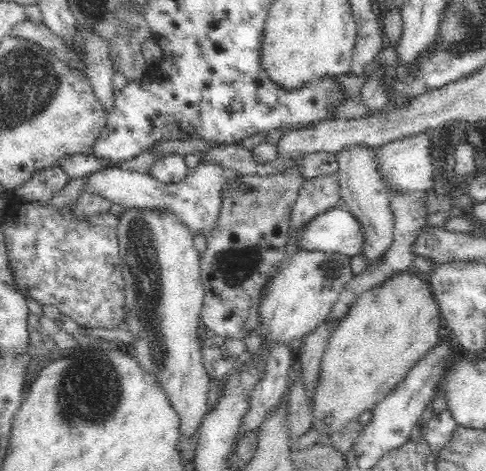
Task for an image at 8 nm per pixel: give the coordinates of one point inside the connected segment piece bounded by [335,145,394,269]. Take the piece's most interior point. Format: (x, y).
(361, 192)

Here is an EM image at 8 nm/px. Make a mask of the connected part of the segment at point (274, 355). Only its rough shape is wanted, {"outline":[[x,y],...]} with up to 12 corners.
{"outline":[[276,343],[251,392],[238,439],[285,398],[292,348]]}

